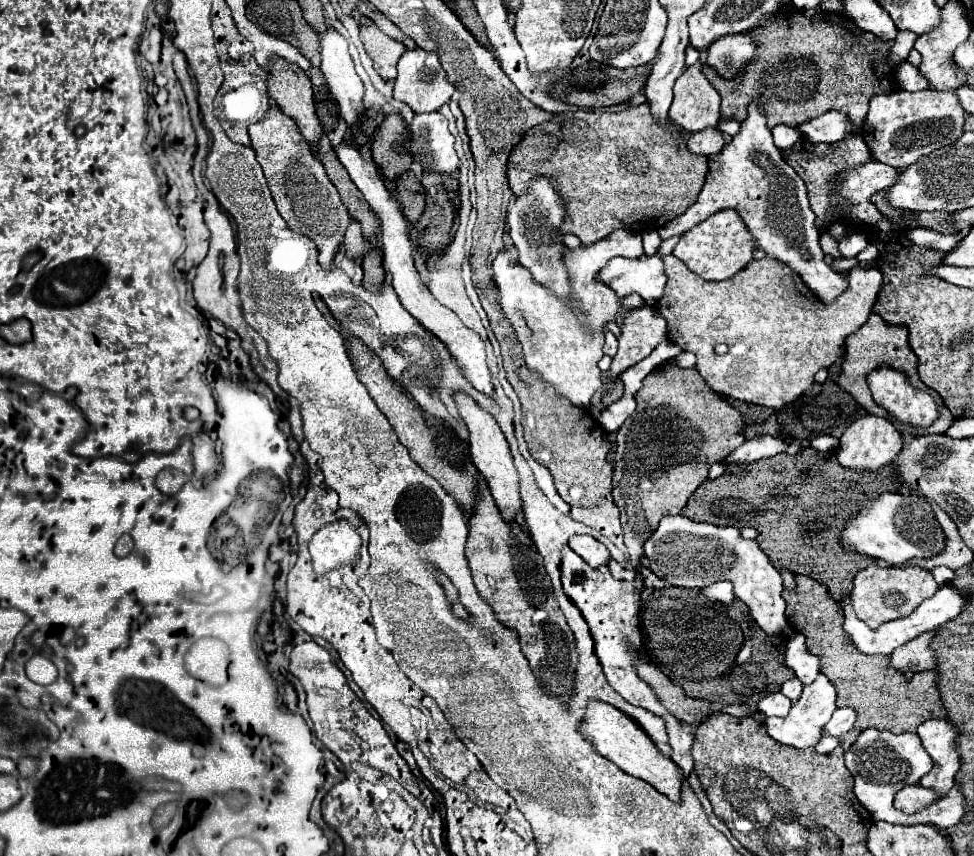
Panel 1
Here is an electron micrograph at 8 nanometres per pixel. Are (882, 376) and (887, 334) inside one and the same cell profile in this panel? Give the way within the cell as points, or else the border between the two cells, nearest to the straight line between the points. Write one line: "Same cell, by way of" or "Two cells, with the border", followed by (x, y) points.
Two cells, with the border (877, 403), (873, 399), (867, 383), (868, 372), (887, 364), (889, 367), (905, 373), (910, 381)

